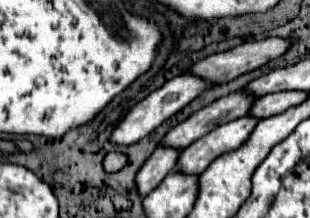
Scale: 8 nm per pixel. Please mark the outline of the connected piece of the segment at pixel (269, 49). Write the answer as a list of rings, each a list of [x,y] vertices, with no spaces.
[[[267,37],[261,41],[247,41],[245,45],[237,45],[229,51],[215,53],[199,63],[195,63],[189,71],[213,81],[213,83],[227,83],[243,73],[255,71],[263,67],[265,63],[285,55],[289,47],[293,45],[293,39],[283,37]]]

